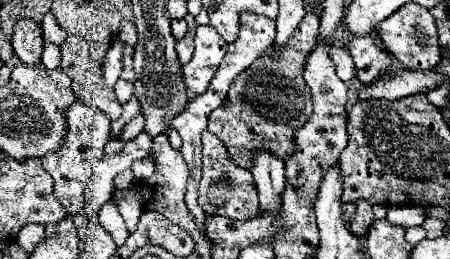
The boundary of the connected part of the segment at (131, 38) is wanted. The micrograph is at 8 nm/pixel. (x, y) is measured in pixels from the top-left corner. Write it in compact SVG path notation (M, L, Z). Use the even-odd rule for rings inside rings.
M122 21L120 39L122 39L126 45L136 47L136 43L138 43L138 33L136 33L136 25L134 25L132 21Z

